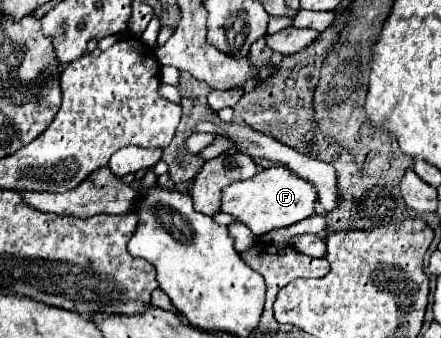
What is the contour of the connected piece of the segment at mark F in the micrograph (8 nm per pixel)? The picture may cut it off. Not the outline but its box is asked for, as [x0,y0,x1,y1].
[222,165,318,237]

